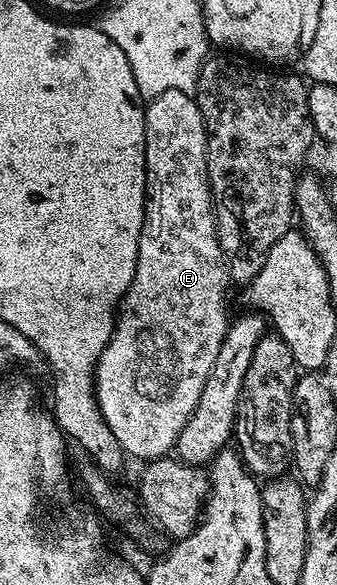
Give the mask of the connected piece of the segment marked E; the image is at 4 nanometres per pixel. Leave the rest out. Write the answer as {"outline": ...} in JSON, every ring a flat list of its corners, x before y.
{"outline":[[175,89,164,91,164,95,149,98,146,105,146,214,140,231,136,275,128,291,122,296,122,303,116,310,112,339,108,339,108,347,104,347,98,360,98,368,94,371,94,390,98,396,98,406,104,415,104,423,108,423,112,435,116,435,122,452,131,458,139,457,139,462,145,463,156,457,167,456,177,446,180,431,184,431,184,427,192,419,196,403,200,403,200,394,204,392,204,383,208,383,208,371,212,371,216,354,220,351,220,343,224,343,228,324,226,285,228,286,228,270,218,242,218,224,214,221,214,196,210,194,210,180,206,170,206,124,200,115,198,102,191,94]]}

